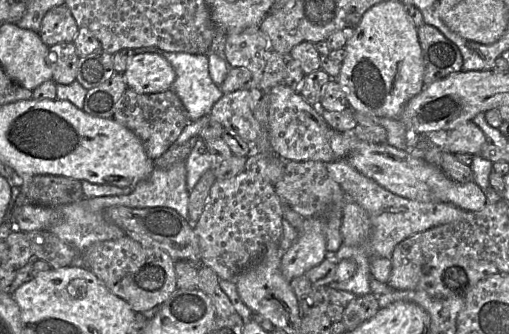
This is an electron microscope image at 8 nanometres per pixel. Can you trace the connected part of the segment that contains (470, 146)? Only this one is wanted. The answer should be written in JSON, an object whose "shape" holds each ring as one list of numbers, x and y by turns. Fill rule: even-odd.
{"shape":[[469,121,449,131,444,150,456,153,479,154,487,142,485,133,474,122]]}

